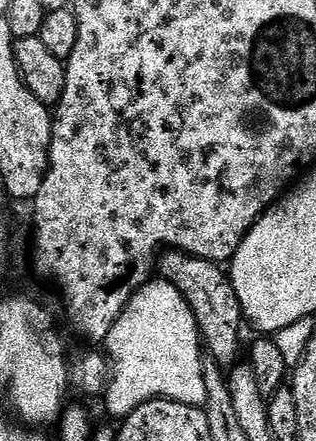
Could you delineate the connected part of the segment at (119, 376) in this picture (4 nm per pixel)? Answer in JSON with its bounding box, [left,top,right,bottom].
[104,277,205,420]

